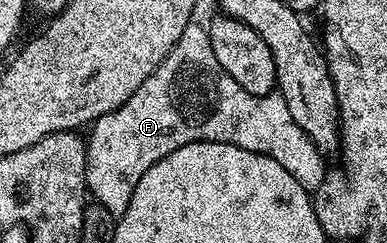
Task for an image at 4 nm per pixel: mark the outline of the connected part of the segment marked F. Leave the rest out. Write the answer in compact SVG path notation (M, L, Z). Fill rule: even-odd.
M199 23L188 25L154 75L134 91L126 104L93 121L90 132L86 137L88 162L84 184L91 200L118 219L130 207L130 195L134 195L138 179L158 159L170 155L170 151L178 151L178 147L186 147L186 143L217 141L261 153L282 163L309 191L322 187L326 176L325 154L314 147L306 131L290 117L286 99L276 91L264 97L242 91L222 71L222 63L218 63L214 47L210 47L208 30Z

